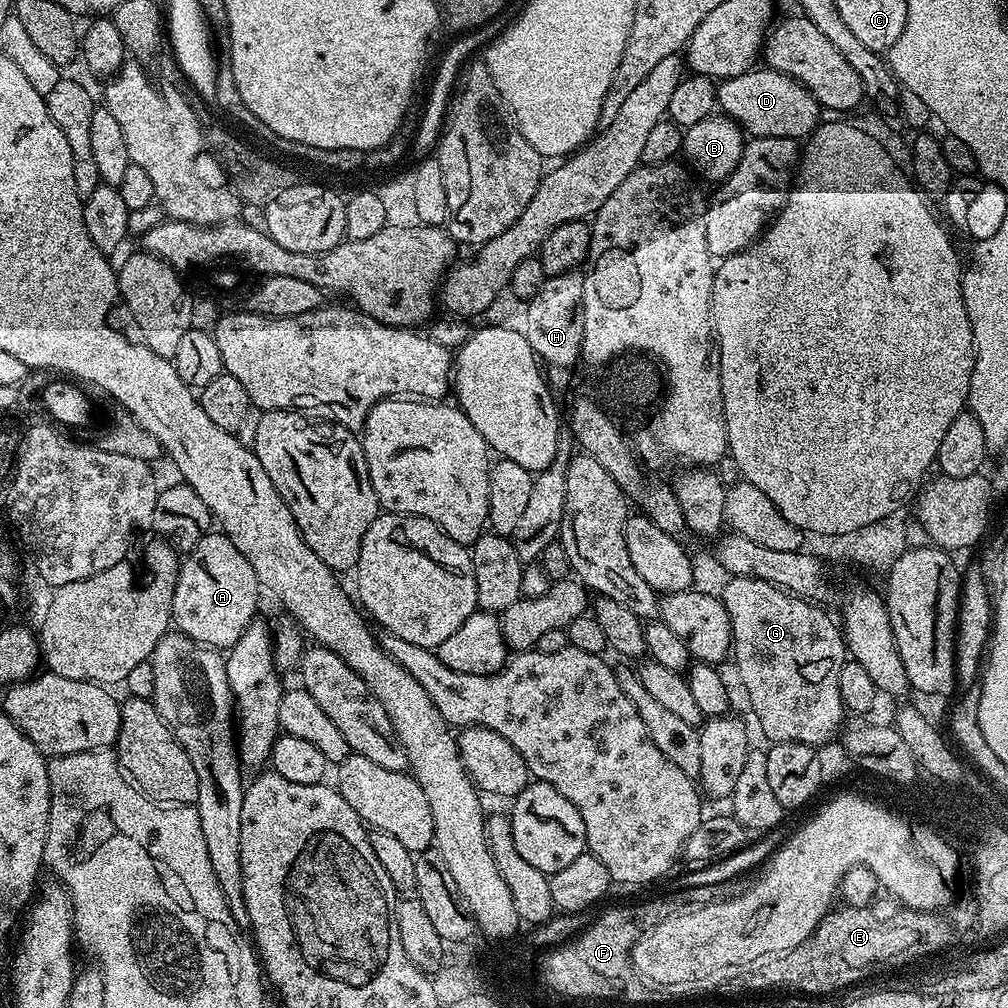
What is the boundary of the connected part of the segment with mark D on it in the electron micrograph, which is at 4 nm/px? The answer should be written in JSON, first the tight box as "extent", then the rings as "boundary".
{"extent":[716,66,822,141],"boundary":[[[756,66],[751,72],[719,81],[716,103],[719,111],[727,119],[735,120],[749,137],[773,136],[799,141],[811,136],[822,120],[822,109],[810,90],[803,88],[794,78],[767,66]]]}

